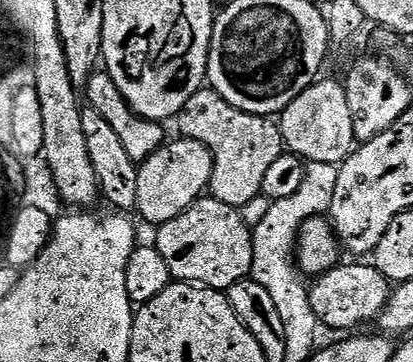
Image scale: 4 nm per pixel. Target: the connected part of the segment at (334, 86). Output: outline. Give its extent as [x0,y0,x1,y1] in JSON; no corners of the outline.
[279,79,356,165]

